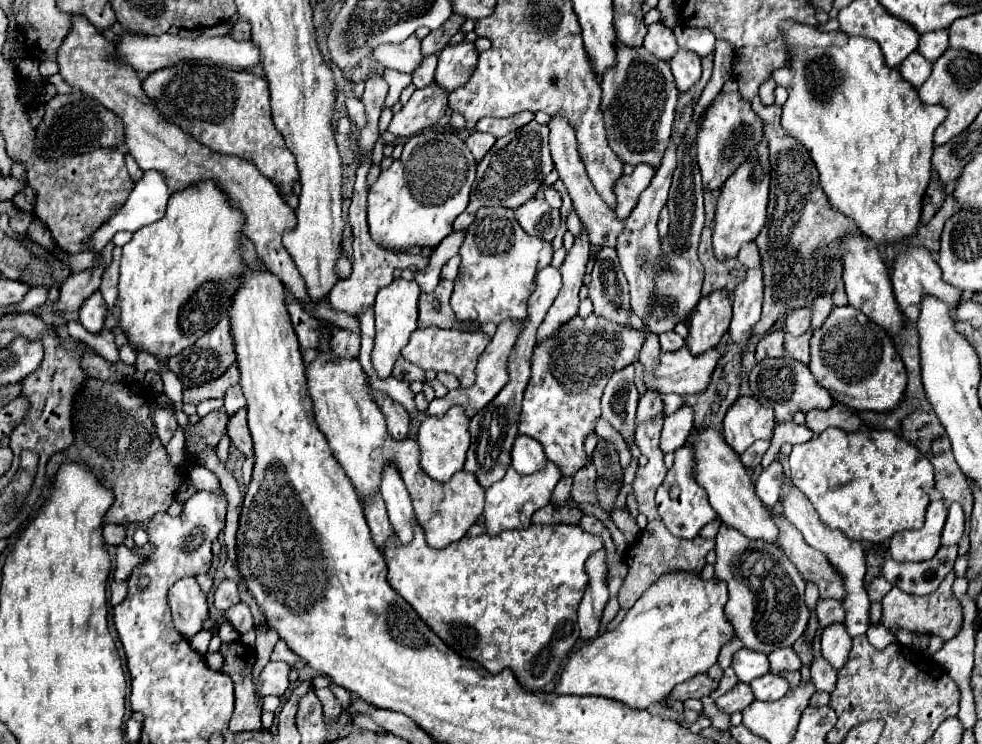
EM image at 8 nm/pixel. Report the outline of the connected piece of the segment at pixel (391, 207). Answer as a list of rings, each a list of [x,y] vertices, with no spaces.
[[[427,130],[411,136],[403,156],[383,170],[369,188],[367,222],[373,242],[391,252],[413,246],[437,248],[453,232],[455,218],[467,208],[475,166],[473,154],[457,134]]]

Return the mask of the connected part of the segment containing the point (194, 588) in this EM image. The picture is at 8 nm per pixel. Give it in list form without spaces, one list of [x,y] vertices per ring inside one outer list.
[[[193,576],[177,580],[169,588],[167,602],[173,624],[185,638],[191,638],[201,630],[201,624],[207,618],[207,598]]]

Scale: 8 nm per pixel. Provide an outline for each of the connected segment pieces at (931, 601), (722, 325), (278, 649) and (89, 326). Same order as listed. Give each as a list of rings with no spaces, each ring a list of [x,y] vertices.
[[[949,572],[945,576],[945,580],[939,584],[939,588],[927,596],[915,596],[915,594],[907,594],[901,592],[899,588],[891,588],[891,592],[885,596],[883,600],[883,626],[893,628],[893,626],[901,626],[907,628],[911,632],[929,632],[929,634],[939,634],[943,640],[953,638],[963,622],[963,612],[961,612],[961,604],[957,602],[957,598],[953,596],[953,580],[955,574]]]
[[[713,292],[699,300],[687,318],[689,334],[685,346],[691,354],[705,354],[715,348],[721,336],[729,330],[731,322],[731,296],[727,292]]]
[[[279,640],[273,648],[273,654],[271,654],[271,660],[285,660],[287,664],[291,664],[291,668],[297,666],[297,656],[285,646],[283,640]]]
[[[97,290],[81,306],[81,310],[79,310],[79,322],[83,324],[83,328],[87,332],[99,334],[105,328],[105,318],[107,318],[107,304],[105,304],[101,292]]]

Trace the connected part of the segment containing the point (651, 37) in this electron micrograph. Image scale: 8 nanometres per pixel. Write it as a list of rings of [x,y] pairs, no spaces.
[[[661,22],[649,26],[649,32],[647,32],[647,36],[645,36],[643,46],[645,46],[645,50],[649,50],[653,56],[657,56],[659,60],[665,60],[665,62],[671,62],[671,58],[673,58],[675,52],[679,50],[679,44],[677,44],[677,40],[675,40],[673,30],[669,30],[667,26],[663,26]]]

